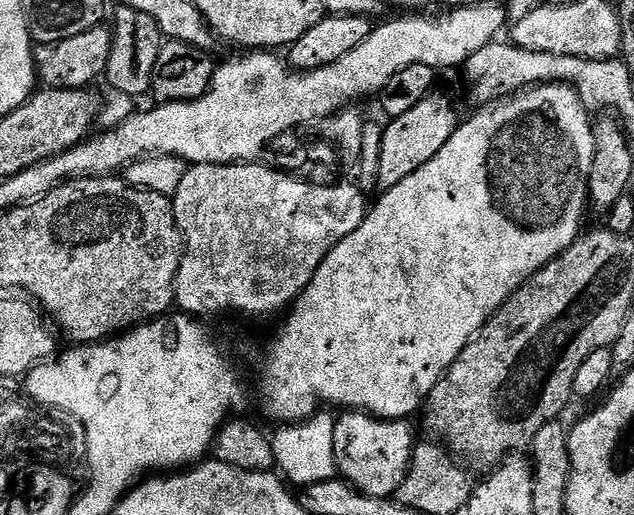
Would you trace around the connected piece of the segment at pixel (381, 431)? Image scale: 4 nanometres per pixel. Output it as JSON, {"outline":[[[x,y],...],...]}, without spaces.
{"outline":[[[346,411],[334,422],[334,467],[337,476],[369,497],[393,498],[404,483],[416,438],[409,420],[383,421],[361,411]]]}

